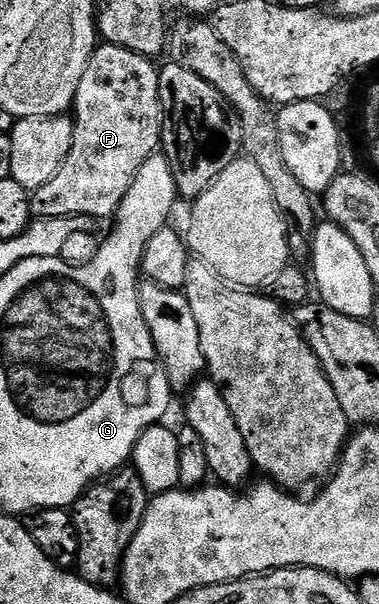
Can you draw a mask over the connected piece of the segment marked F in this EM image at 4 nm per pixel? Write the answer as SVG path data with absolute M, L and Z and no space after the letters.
M112 43L96 46L89 65L85 65L85 77L77 85L77 97L73 108L75 128L73 146L65 165L57 169L53 181L41 185L41 189L30 192L32 219L48 219L62 215L84 215L100 221L107 221L125 201L133 177L149 161L151 155L160 150L163 138L163 106L159 96L159 67L148 56L138 55Z

